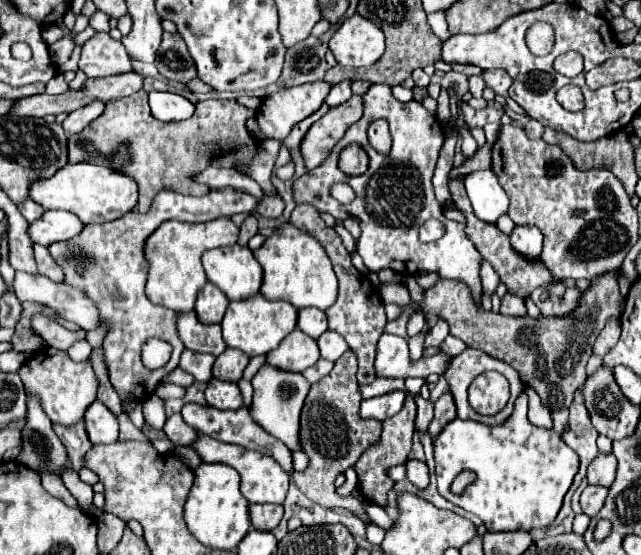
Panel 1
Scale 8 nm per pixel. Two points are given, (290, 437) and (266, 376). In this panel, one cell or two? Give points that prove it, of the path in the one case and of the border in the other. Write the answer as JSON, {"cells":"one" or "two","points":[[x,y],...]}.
{"cells":"one","points":[[274,407]]}

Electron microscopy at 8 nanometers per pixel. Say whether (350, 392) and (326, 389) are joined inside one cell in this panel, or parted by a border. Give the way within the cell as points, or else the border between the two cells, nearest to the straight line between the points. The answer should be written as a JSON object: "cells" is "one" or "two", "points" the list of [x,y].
{"cells":"one","points":[[338,393]]}

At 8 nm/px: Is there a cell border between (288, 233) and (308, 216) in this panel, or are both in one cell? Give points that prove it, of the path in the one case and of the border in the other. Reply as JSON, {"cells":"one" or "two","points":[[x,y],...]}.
{"cells":"two","points":[[290,220],[293,225],[315,237],[327,250],[338,279],[338,296]]}

